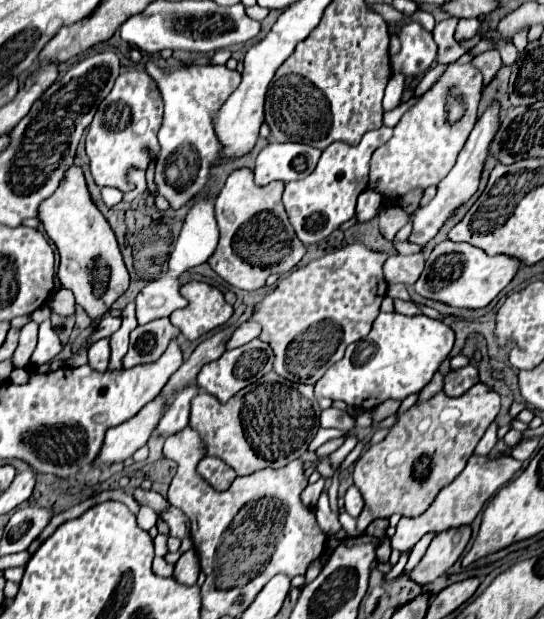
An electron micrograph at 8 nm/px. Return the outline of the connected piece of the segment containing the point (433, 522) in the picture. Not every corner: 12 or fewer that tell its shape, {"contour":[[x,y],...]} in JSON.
{"contour":[[472,456],[432,506],[402,518],[390,544],[412,552],[424,534],[468,526],[522,468]]}

